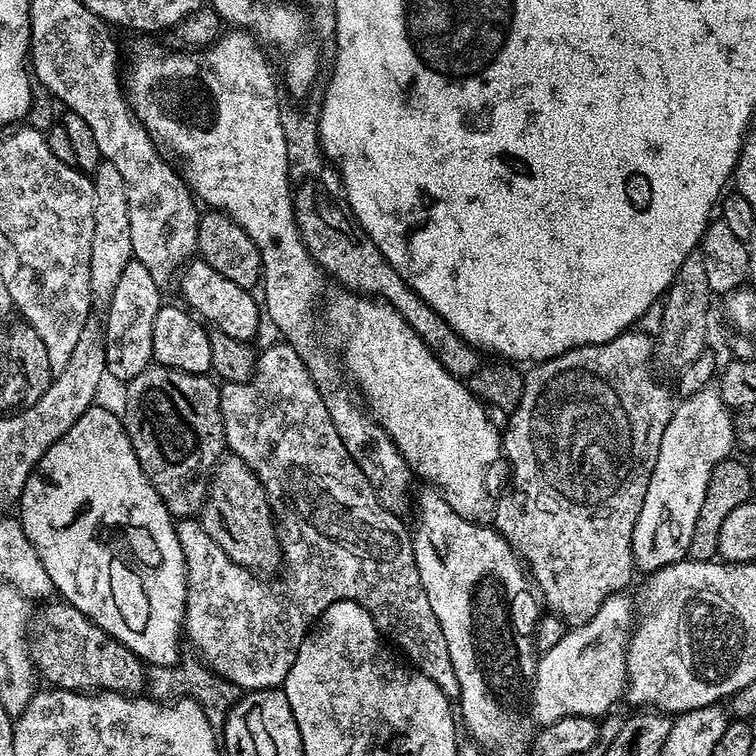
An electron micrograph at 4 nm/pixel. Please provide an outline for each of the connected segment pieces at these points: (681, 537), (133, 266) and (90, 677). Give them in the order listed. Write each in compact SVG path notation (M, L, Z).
M716 386L703 388L693 396L685 396L673 407L666 434L662 434L662 446L658 446L658 462L654 462L654 474L650 474L650 486L646 486L642 510L634 522L632 562L644 574L654 573L687 557L690 538L694 535L694 522L698 522L700 517L702 498L706 498L706 486L712 472L723 460L733 455L732 417L733 413L724 405L719 387Z
M132 259L118 277L118 286L114 286L114 294L110 298L102 335L104 338L105 373L121 382L138 378L142 370L146 370L153 363L154 350L154 318L158 318L158 310L162 307L160 300L162 285L154 282L154 277L142 262Z
M62 602L62 630L58 620L58 630L46 630L46 636L33 635L30 640L32 662L39 675L48 679L49 685L58 688L69 688L72 692L123 692L140 694L146 688L146 666L140 657L134 655L125 644L120 644L111 636L107 636L90 618L86 618L72 604Z

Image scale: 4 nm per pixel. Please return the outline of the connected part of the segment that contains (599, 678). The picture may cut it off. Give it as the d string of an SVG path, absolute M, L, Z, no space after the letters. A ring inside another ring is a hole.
M617 594L602 605L598 614L584 624L569 627L564 637L550 651L543 653L536 664L536 677L532 680L532 716L537 725L553 724L567 716L591 716L600 718L603 712L612 708L616 699L623 697L628 684L628 671L626 670L626 654L630 633L634 627L632 604L627 595Z

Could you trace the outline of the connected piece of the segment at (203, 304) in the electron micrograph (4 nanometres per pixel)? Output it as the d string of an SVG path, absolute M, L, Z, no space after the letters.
M199 258L193 259L183 269L178 280L179 284L180 292L184 295L183 303L197 317L203 318L213 329L221 331L222 334L228 334L241 341L255 341L256 331L260 328L262 308L257 297L255 300L249 289L230 282L230 278L222 278L218 270L214 270L206 261Z

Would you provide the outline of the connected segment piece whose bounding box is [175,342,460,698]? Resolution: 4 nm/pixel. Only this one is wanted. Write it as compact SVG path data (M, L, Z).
M277 342L274 346L263 349L256 361L255 372L251 379L244 383L225 383L220 388L220 409L222 410L222 422L224 423L224 442L230 449L231 455L242 458L250 470L256 472L260 479L260 485L266 490L266 498L272 507L272 514L276 517L276 533L280 539L280 551L282 553L282 575L269 582L267 579L254 576L242 566L238 566L210 538L210 534L204 532L199 519L180 518L175 521L176 537L182 546L184 555L184 570L188 574L188 593L186 594L186 606L184 607L184 623L182 625L183 635L197 648L199 659L203 661L215 675L222 676L232 683L236 683L243 690L257 692L263 688L280 688L283 685L290 666L294 666L294 658L302 646L304 637L319 620L321 614L339 600L353 600L358 602L374 618L376 627L401 653L408 655L407 663L417 672L421 672L430 682L434 682L450 698L460 695L458 678L454 674L454 666L450 662L450 650L446 650L446 638L442 638L442 628L438 626L438 618L434 618L434 610L430 610L430 598L426 598L426 590L422 590L422 582L418 574L418 566L412 549L412 537L409 529L404 529L405 521L395 516L390 510L383 508L362 470L358 470L358 462L350 458L342 438L338 438L338 430L334 430L334 422L330 422L330 410L326 410L326 402L322 402L322 394L317 390L314 378L310 370L298 358L294 349L283 342Z

